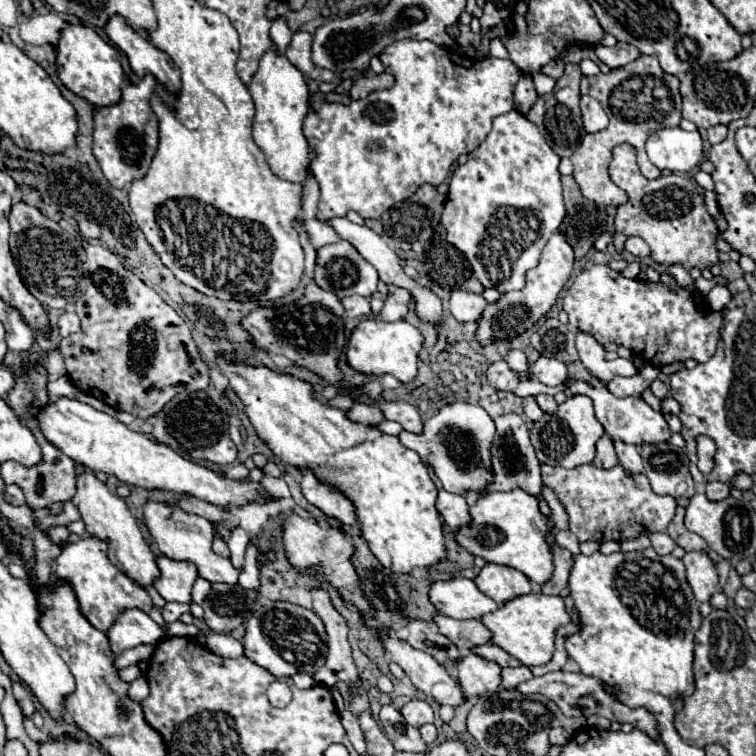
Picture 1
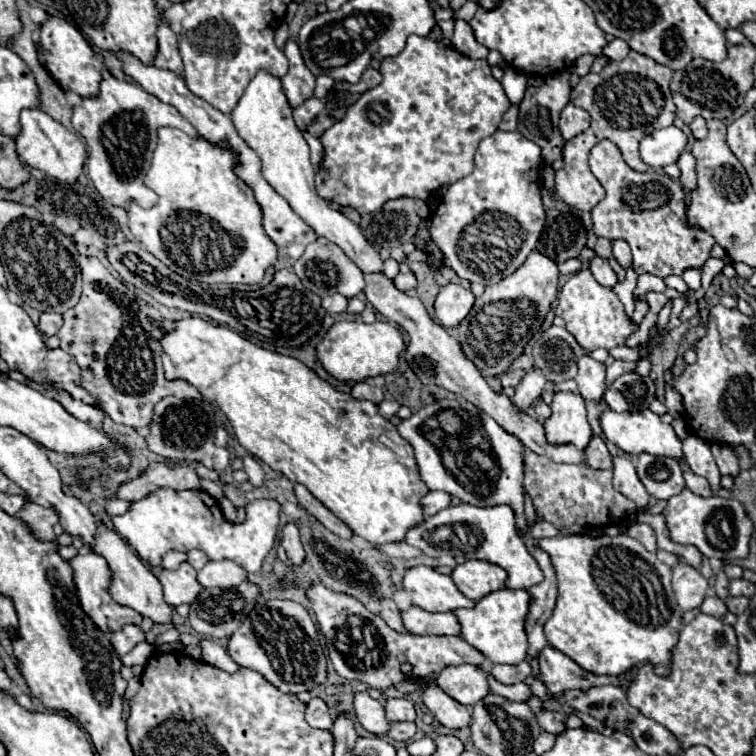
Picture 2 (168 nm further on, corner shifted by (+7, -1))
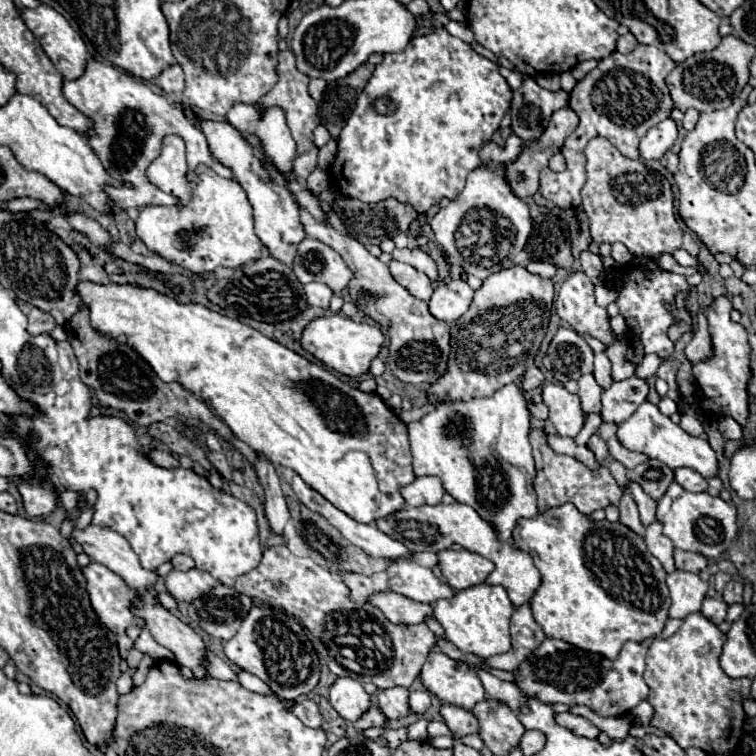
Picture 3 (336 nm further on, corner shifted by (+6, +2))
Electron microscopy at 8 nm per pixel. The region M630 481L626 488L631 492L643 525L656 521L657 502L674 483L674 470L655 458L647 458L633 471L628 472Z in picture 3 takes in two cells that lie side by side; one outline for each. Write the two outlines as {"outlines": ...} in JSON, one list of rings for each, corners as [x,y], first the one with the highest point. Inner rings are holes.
{"outlines":[[[[647,458],[645,462],[634,467],[633,471],[628,472],[628,476],[657,502],[665,495],[669,485],[674,483],[674,470],[655,458]]],[[[633,480],[627,482],[626,488],[631,492],[634,503],[637,504],[638,514],[641,516],[643,525],[649,526],[650,523],[656,521],[657,501],[646,495],[642,487],[638,486],[637,482],[633,482]]]]}

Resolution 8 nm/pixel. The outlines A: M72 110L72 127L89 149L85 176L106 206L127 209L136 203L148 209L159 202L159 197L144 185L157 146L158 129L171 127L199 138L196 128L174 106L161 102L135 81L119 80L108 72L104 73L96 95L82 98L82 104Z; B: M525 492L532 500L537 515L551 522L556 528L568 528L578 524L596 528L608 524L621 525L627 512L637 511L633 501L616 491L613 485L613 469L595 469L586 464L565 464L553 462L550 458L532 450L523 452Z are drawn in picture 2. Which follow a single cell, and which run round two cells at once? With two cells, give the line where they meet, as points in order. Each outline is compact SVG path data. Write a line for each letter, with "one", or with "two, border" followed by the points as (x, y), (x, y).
A: one
B: one

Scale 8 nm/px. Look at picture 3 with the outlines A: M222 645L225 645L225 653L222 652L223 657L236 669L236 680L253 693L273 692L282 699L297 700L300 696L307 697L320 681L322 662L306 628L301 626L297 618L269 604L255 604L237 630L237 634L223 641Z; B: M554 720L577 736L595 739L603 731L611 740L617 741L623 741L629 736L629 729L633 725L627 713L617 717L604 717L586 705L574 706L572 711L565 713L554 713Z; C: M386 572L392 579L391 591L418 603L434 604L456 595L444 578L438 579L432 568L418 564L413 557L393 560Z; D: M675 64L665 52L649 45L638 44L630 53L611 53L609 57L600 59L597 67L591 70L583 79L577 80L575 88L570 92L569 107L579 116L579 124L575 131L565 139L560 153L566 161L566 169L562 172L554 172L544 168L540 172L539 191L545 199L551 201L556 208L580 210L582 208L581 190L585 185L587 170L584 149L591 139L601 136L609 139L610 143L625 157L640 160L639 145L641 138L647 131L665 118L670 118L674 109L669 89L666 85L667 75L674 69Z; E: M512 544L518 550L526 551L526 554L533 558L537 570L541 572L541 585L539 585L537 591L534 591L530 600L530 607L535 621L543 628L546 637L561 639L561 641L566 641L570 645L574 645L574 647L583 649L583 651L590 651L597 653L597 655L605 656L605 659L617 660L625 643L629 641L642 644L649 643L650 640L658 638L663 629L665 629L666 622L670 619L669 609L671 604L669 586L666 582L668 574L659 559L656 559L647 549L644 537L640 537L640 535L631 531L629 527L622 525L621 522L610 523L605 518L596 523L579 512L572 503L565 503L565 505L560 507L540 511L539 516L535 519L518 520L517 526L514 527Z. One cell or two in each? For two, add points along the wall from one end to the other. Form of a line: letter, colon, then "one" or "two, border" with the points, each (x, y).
A: two, border (236, 669), (239, 667), (252, 672), (271, 691)
B: two, border (572, 711), (588, 718), (600, 730)
C: one
D: one
E: one

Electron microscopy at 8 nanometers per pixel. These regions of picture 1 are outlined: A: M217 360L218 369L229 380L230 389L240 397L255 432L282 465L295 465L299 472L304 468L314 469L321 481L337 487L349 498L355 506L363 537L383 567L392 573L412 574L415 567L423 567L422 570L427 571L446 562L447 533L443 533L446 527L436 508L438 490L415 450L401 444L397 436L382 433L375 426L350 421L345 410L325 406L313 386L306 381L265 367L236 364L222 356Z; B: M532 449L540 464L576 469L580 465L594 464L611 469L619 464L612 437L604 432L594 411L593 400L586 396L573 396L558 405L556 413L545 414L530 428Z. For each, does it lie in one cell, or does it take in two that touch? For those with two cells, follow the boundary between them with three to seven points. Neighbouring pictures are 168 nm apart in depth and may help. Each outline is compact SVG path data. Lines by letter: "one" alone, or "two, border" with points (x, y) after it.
A: one
B: two, border (604, 432), (595, 443), (593, 463)

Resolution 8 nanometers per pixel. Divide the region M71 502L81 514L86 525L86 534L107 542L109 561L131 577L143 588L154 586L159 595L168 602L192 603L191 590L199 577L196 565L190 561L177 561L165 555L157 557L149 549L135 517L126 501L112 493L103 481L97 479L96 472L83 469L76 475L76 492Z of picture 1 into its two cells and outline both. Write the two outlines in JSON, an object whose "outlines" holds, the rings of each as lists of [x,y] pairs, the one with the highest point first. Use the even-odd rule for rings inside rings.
{"outlines":[[[[85,468],[76,475],[76,492],[71,502],[81,514],[81,520],[86,525],[86,534],[107,542],[109,561],[143,588],[154,586],[155,579],[160,574],[156,556],[149,549],[126,501],[97,479],[96,472]]],[[[165,555],[156,558],[159,577],[154,587],[168,602],[192,603],[191,590],[199,577],[196,565],[190,561],[177,561]]]]}

